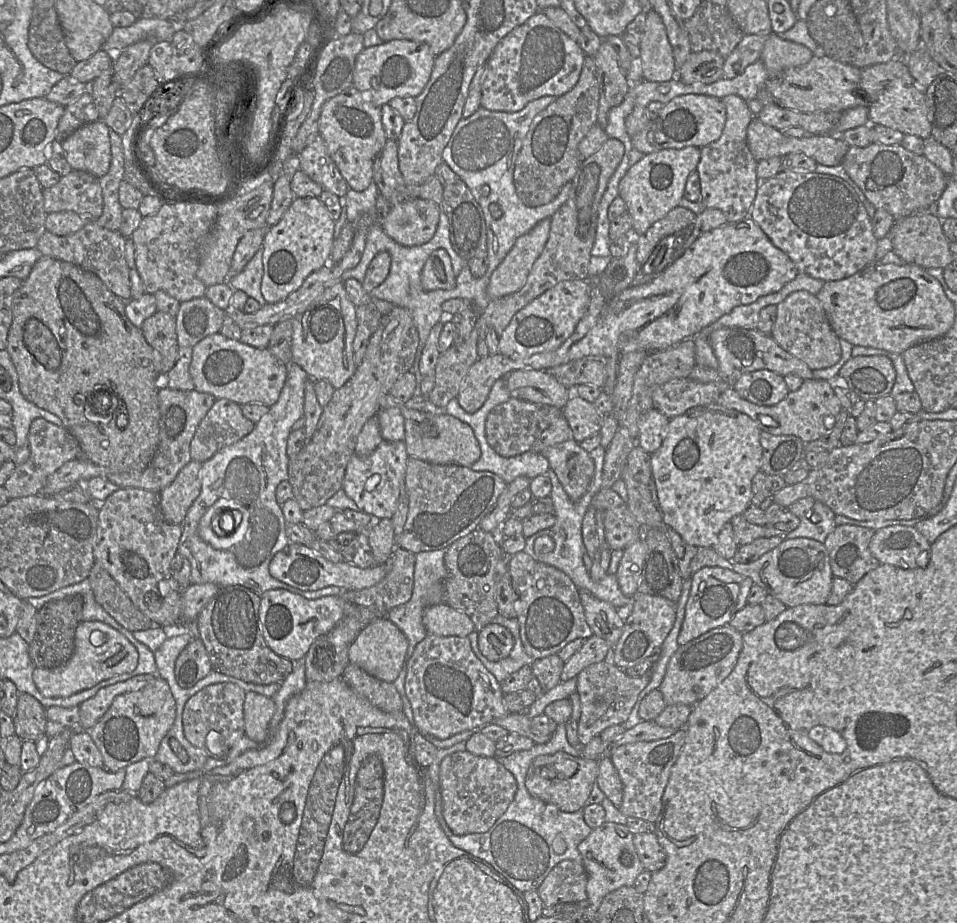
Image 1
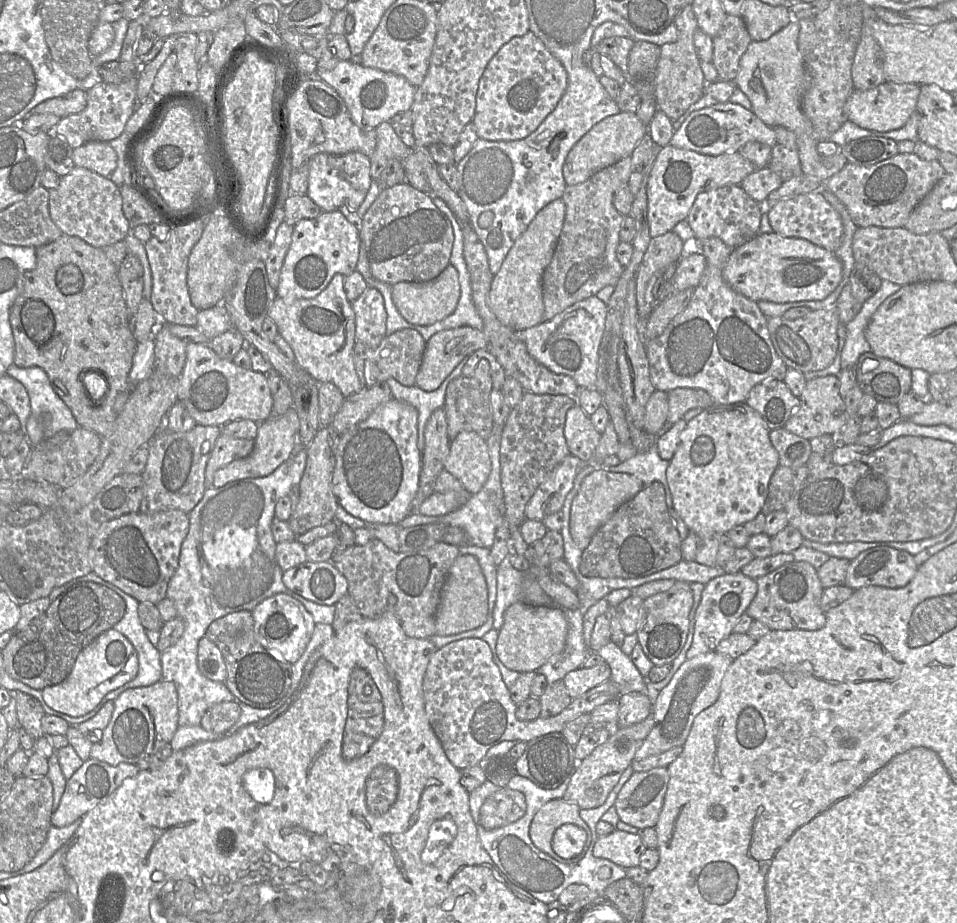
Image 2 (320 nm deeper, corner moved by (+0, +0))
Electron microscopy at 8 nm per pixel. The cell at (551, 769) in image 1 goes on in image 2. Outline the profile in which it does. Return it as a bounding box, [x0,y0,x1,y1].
[562,713,652,809]

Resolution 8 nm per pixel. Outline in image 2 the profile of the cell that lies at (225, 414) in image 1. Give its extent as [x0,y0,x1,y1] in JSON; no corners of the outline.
[205,433,255,489]

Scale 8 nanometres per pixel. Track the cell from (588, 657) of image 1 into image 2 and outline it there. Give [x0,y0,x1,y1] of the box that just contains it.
[564,661,611,699]

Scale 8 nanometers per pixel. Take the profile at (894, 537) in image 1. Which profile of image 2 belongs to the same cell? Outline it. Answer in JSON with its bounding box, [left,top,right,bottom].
[845,545,917,590]

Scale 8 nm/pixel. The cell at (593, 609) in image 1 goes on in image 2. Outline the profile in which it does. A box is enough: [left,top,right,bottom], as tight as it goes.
[635,651,732,761]

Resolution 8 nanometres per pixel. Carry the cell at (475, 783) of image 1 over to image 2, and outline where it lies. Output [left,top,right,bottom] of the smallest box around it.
[479,787,526,830]

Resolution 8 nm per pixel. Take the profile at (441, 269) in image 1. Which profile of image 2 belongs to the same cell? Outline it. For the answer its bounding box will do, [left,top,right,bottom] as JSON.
[392,265,460,326]

